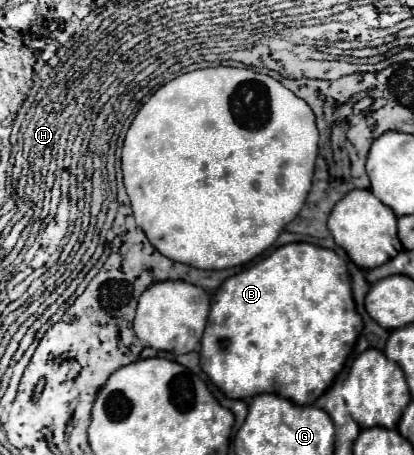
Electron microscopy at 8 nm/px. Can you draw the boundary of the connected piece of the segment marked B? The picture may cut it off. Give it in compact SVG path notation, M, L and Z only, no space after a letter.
M307 242L285 244L251 268L227 278L213 294L201 338L199 366L227 398L249 400L257 394L277 394L305 406L313 404L333 384L361 332L363 320L355 312L345 260L333 250Z

